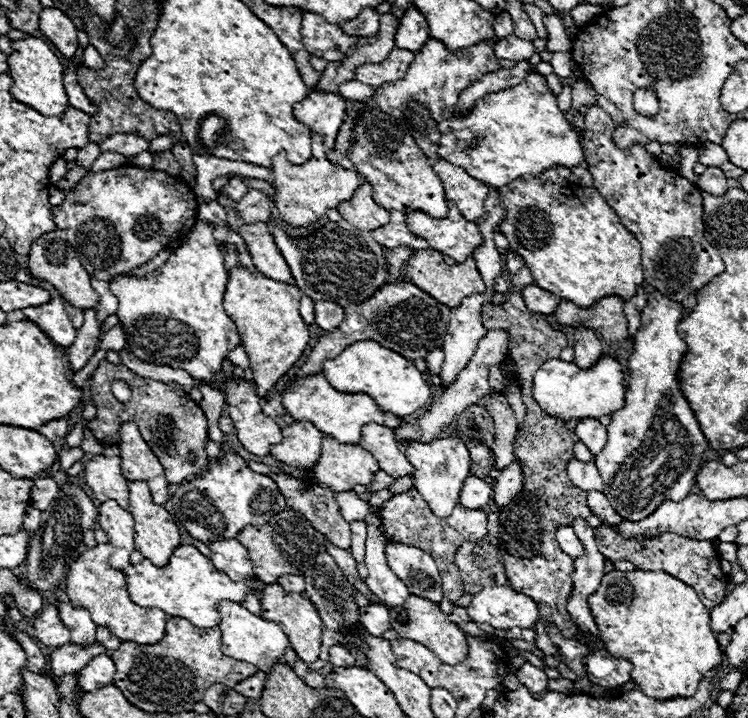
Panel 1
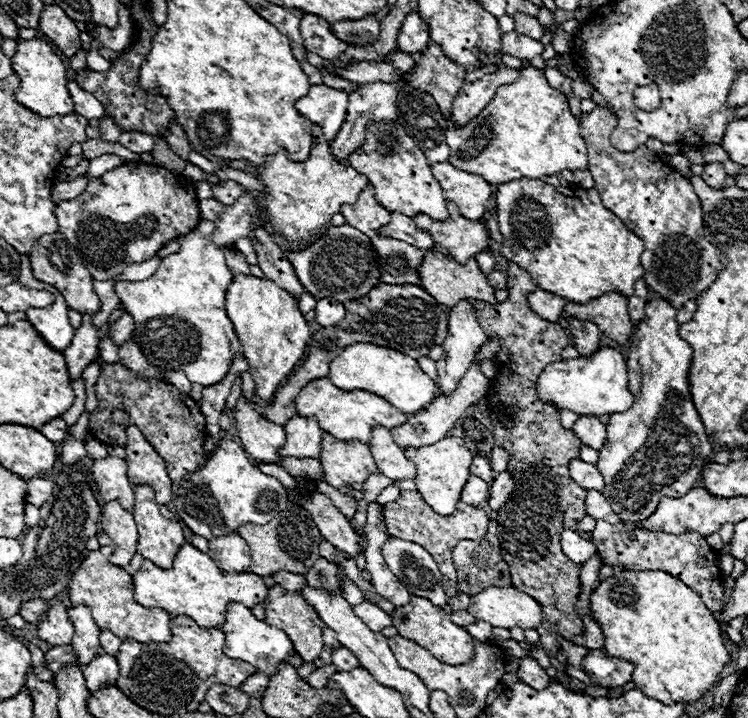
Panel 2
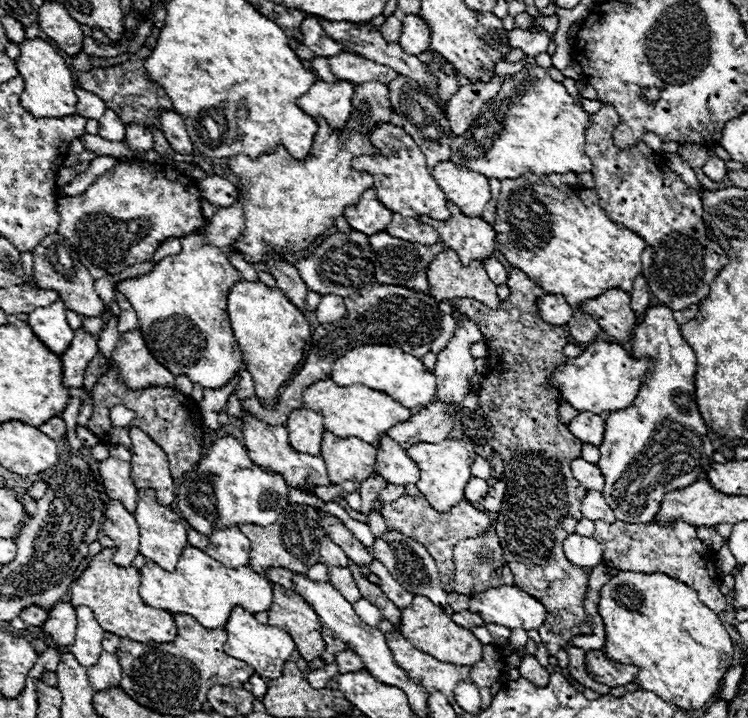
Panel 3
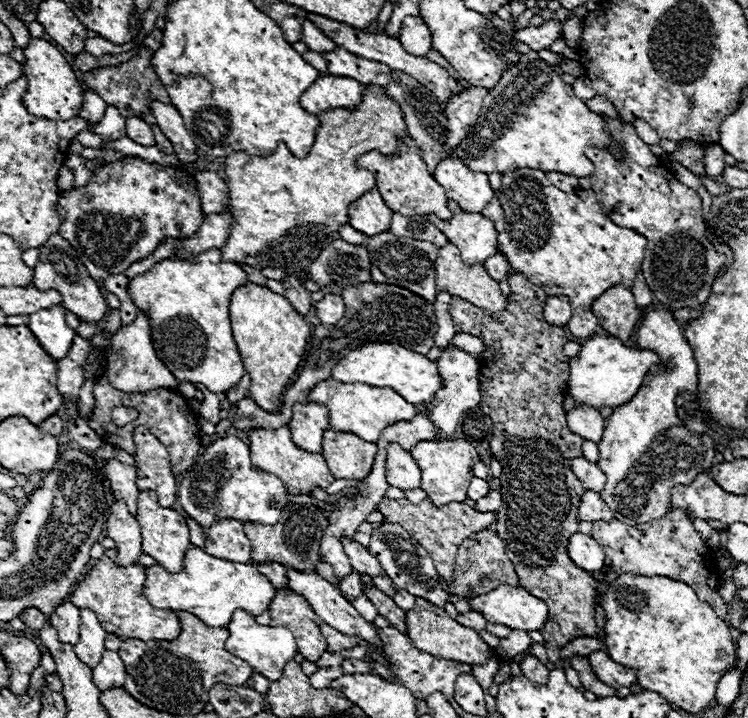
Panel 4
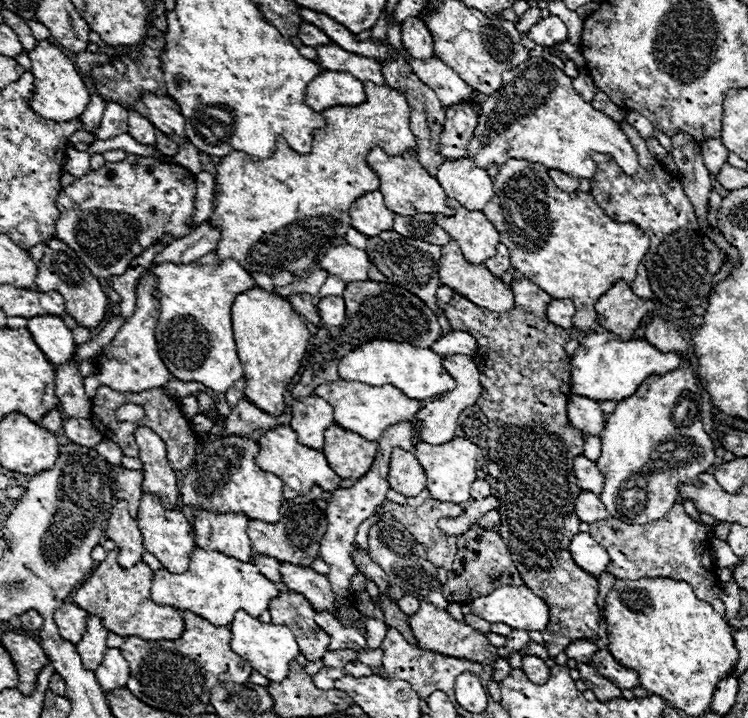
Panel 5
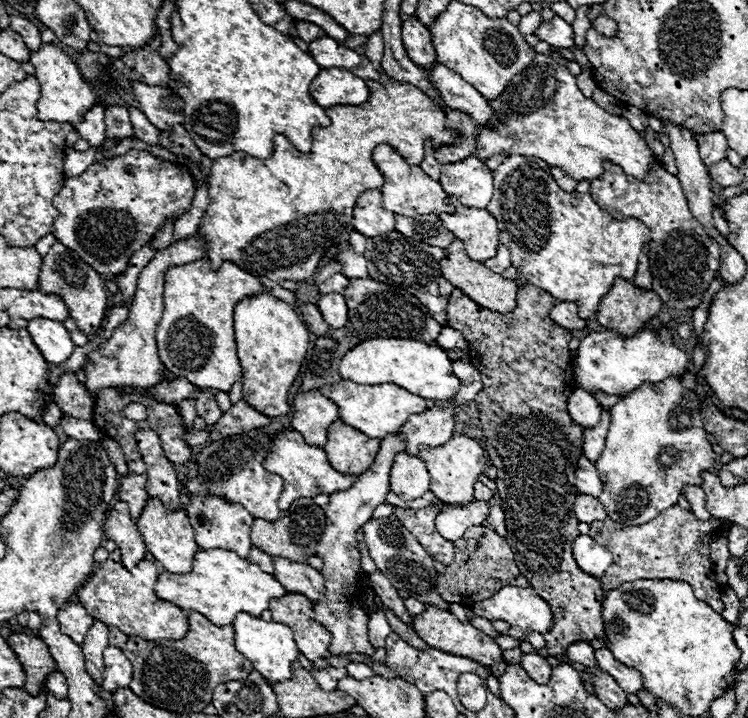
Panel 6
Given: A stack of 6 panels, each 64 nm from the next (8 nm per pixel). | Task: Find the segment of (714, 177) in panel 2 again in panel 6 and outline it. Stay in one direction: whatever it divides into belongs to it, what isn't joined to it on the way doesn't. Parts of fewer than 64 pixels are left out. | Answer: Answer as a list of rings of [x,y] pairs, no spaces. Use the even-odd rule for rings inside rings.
[[[712,132],[708,136],[698,136],[698,148],[700,148],[700,158],[702,162],[712,168],[714,164],[726,160],[726,138],[720,132]]]

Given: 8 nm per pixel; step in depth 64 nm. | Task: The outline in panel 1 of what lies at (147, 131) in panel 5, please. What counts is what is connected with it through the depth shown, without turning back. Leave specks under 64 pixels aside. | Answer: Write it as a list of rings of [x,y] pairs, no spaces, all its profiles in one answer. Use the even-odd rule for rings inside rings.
[[[116,134],[104,140],[100,144],[100,152],[118,152],[124,156],[136,156],[140,152],[148,150],[148,142],[140,140],[140,136],[128,136],[128,134]]]

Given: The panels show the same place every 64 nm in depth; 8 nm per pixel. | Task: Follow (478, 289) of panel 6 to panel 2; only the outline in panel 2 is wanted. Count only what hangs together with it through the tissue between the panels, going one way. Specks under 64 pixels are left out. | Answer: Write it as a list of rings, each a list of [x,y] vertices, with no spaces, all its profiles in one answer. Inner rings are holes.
[[[428,252],[422,260],[422,264],[418,266],[418,276],[420,276],[420,286],[430,296],[434,296],[440,304],[444,304],[448,308],[456,306],[462,298],[476,298],[476,300],[484,300],[488,304],[496,304],[494,288],[488,284],[486,276],[482,274],[478,262],[474,258],[470,258],[466,264],[458,264],[440,252]]]

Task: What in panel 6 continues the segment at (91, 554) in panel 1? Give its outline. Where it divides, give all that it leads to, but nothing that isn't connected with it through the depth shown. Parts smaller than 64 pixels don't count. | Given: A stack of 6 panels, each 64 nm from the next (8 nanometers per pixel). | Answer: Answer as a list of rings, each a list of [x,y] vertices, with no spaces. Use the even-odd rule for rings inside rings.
[[[120,550],[110,552],[108,560],[100,566],[100,570],[78,590],[78,602],[86,608],[86,612],[104,622],[106,626],[116,626],[120,632],[128,636],[140,636],[144,640],[180,640],[188,632],[188,618],[184,610],[174,606],[172,602],[162,602],[154,594],[154,584],[158,578],[158,568],[142,560],[132,570],[126,570],[120,560]]]

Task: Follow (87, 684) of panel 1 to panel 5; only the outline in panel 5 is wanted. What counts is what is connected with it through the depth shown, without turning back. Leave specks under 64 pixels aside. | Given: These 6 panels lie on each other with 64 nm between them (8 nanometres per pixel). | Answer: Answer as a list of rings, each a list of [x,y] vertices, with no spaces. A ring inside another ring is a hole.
[[[108,648],[104,652],[102,664],[94,672],[94,676],[100,682],[100,688],[104,688],[104,692],[110,692],[114,688],[122,688],[128,680],[128,674],[130,674],[128,662],[124,660],[120,650],[116,650],[116,648]]]

